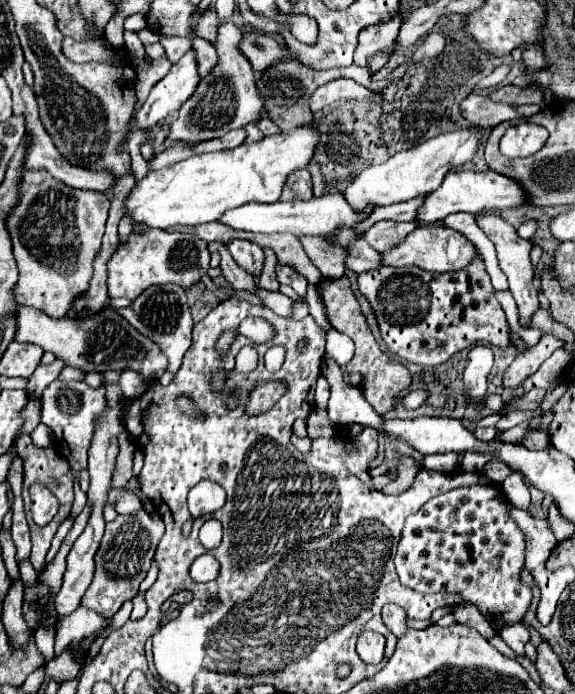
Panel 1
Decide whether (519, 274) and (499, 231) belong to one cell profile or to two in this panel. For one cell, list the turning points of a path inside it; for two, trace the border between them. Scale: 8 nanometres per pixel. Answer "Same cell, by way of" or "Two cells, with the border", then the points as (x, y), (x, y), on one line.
Same cell, by way of (501, 242)

